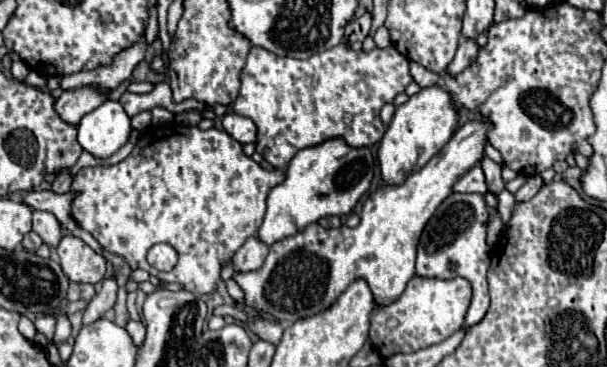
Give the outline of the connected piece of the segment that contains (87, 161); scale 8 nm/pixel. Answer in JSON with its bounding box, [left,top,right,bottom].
[70,151,118,176]

